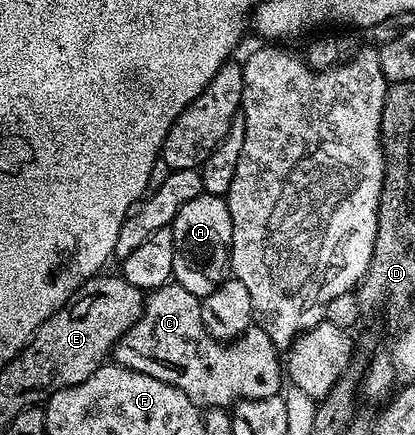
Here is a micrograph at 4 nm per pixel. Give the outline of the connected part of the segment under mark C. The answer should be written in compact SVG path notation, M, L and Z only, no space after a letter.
M171 282L145 297L141 318L118 339L112 360L121 368L168 382L205 410L229 409L239 400L275 399L284 388L284 360L278 356L280 350L272 338L257 326L247 328L229 342L214 339L204 326L201 299Z

